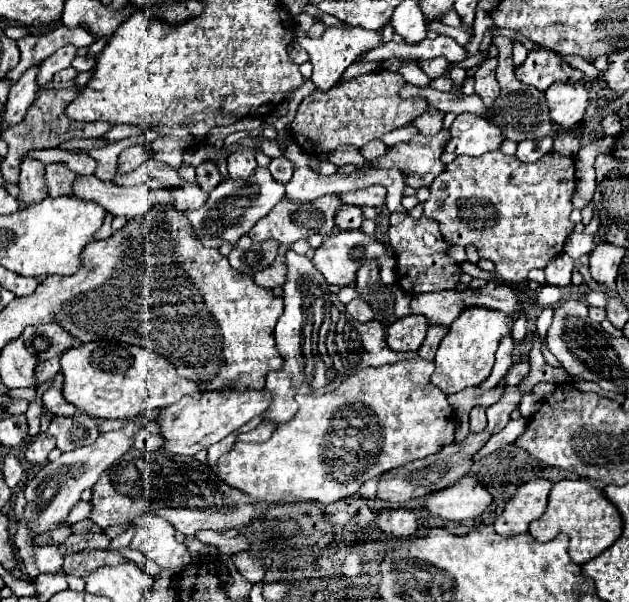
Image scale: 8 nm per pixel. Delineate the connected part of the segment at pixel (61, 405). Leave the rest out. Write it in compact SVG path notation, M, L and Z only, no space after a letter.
M56 375L52 387L44 393L44 405L46 405L46 409L48 409L50 413L54 413L54 415L72 417L78 409L64 399L62 387L64 387L64 377L62 377L62 375Z

